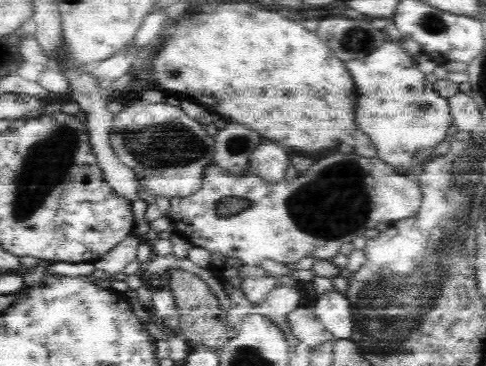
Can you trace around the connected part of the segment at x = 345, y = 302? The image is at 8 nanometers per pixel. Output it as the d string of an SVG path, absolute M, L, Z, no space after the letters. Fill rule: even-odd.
M328 291L317 294L315 314L335 339L349 339L354 329L351 303L346 294Z

